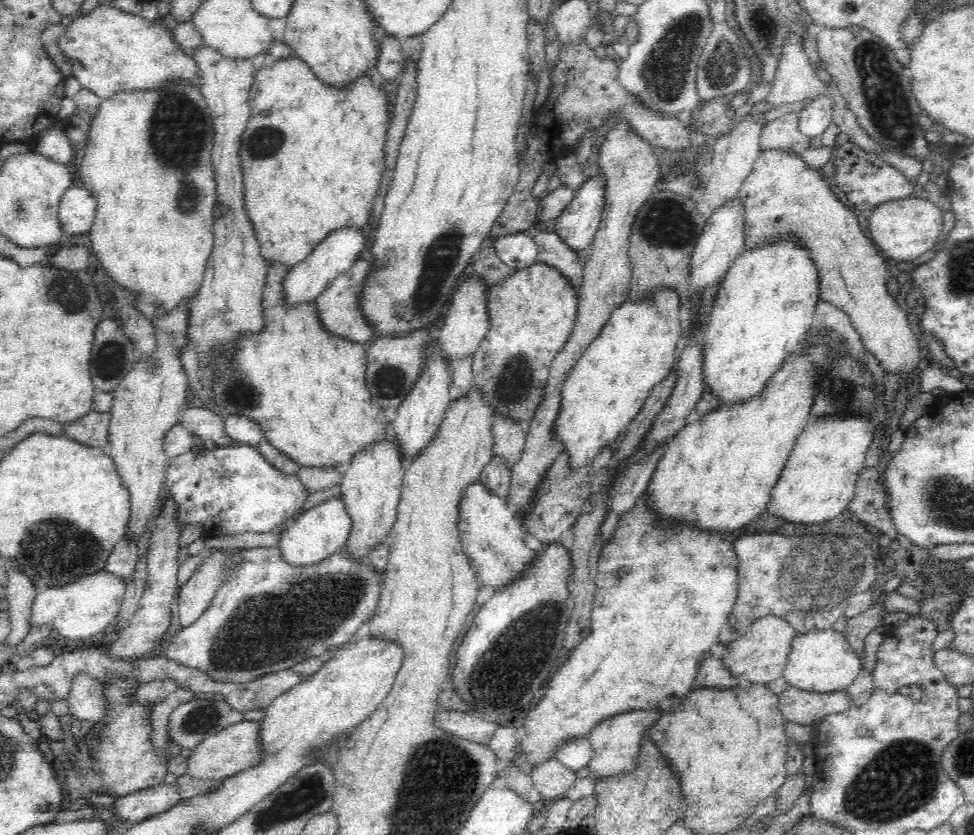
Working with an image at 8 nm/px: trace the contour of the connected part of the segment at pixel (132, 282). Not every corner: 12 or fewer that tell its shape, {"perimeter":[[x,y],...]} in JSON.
{"perimeter":[[198,85],[99,100],[96,260],[171,309],[213,249]]}

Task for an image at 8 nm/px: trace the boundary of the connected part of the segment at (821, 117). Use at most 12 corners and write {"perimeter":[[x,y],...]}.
{"perimeter":[[822,92],[802,108],[798,128],[810,138],[832,123],[834,101]]}

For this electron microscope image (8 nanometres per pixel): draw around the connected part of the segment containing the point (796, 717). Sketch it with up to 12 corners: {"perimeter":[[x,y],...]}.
{"perimeter":[[788,686],[778,709],[787,722],[812,725],[851,707],[846,691]]}

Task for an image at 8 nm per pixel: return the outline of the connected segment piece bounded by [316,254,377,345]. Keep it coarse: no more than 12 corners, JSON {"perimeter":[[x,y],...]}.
{"perimeter":[[365,254],[317,296],[331,334],[365,345],[377,338],[360,301],[370,278]]}

